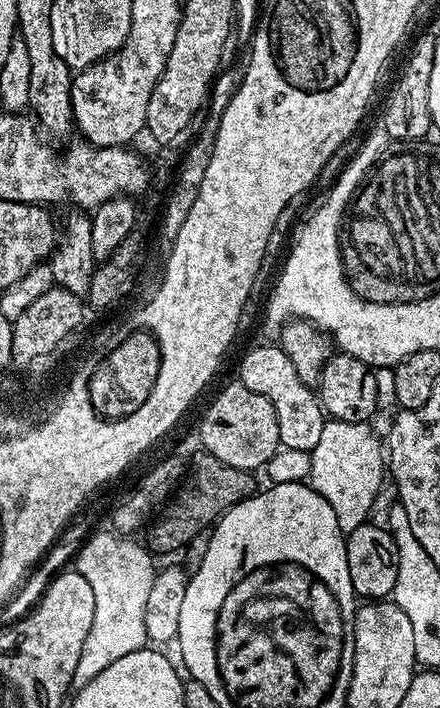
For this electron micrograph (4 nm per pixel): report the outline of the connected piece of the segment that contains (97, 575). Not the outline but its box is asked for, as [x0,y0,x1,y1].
[72,530,154,690]

